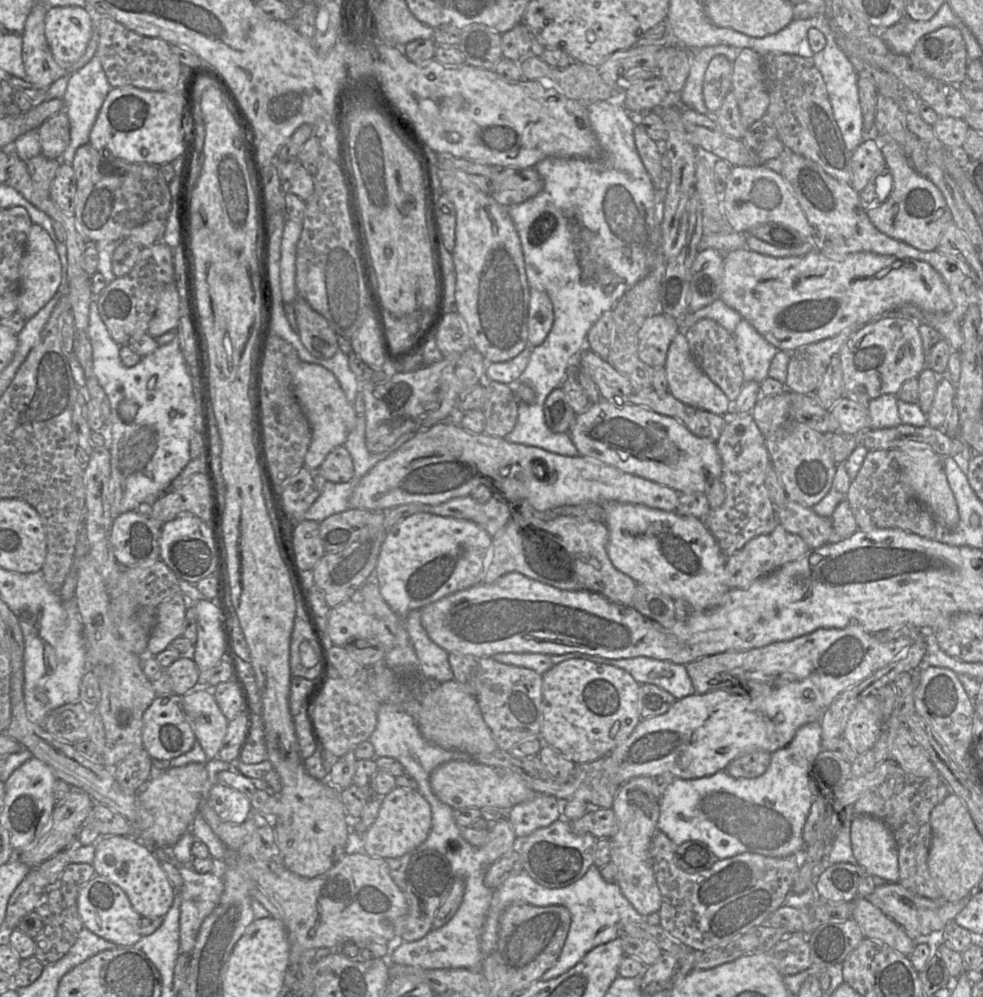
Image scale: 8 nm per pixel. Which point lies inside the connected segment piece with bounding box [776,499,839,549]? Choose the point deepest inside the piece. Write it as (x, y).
(815, 530)

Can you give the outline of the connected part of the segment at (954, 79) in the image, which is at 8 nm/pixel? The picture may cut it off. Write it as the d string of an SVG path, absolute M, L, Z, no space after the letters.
M945 26L923 36L909 58L912 66L928 78L959 85L967 77L966 44L956 27Z

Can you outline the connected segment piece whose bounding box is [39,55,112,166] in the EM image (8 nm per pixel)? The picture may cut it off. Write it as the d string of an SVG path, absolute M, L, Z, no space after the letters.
M94 55L84 67L72 74L61 77L43 91L43 95L39 98L39 101L56 98L63 99L65 103L65 112L70 122L70 143L61 157L57 159L60 161L60 164L65 163L72 166L77 149L89 143L93 125L111 89L112 86L107 79L100 59L98 56Z

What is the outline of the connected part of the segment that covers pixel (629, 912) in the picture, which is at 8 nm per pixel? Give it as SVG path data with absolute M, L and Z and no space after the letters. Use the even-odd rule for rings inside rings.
M594 864L586 874L571 885L562 888L548 888L540 885L525 871L507 878L508 884L515 885L516 897L514 902L524 902L533 906L545 907L551 905L565 906L571 914L570 929L556 964L548 969L541 980L548 981L567 972L593 948L618 938L619 922L641 923L644 920L650 925L660 924L659 912L643 916L636 911L631 903L622 894L617 883L606 882L600 873L600 868ZM511 880L511 883L509 881Z

